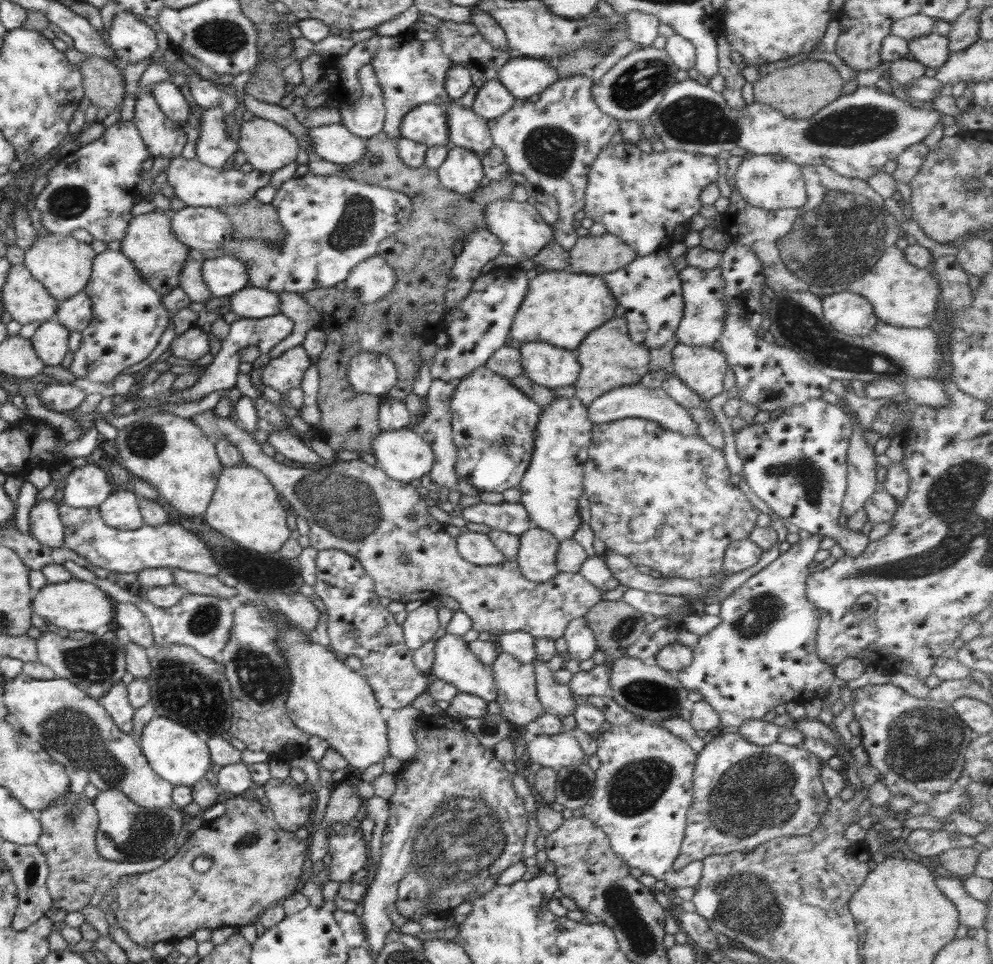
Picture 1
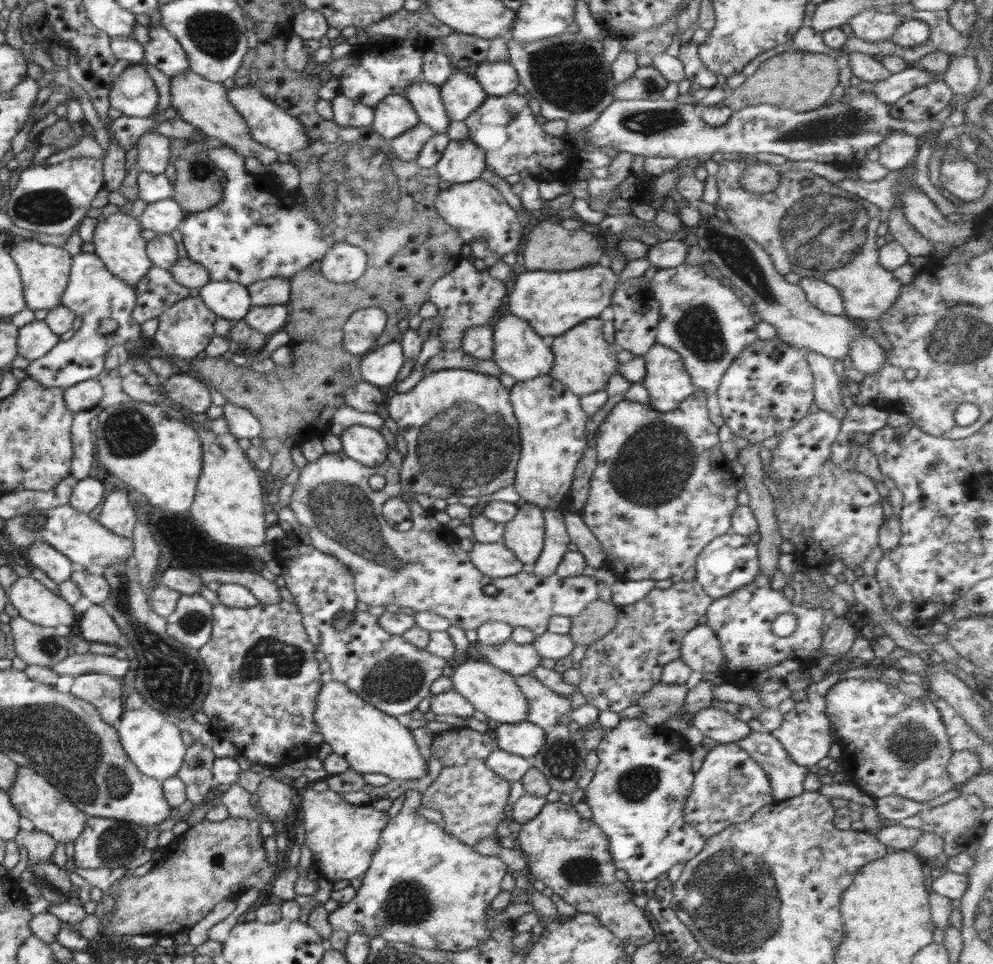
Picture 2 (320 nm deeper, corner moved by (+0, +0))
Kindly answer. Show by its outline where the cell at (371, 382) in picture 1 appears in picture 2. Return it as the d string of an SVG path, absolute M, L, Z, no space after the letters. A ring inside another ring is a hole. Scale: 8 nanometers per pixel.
M397 341L369 350L359 364L361 379L390 392L405 360L401 343Z

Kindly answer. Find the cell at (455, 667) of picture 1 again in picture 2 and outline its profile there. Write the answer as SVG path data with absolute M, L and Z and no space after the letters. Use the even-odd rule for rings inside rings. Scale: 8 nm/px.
M468 658L449 677L452 679L453 689L476 710L483 712L492 724L516 724L527 720L529 704L514 677L487 660Z

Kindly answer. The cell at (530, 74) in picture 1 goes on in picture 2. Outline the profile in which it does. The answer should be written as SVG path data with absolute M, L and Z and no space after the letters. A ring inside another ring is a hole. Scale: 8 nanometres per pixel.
M486 62L474 66L474 76L486 94L506 96L516 90L519 76L509 62Z

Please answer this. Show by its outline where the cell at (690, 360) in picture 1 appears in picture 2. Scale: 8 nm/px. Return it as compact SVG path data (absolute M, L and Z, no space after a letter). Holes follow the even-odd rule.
M656 343L643 357L646 368L641 383L648 389L649 406L656 411L670 412L696 391L675 350Z

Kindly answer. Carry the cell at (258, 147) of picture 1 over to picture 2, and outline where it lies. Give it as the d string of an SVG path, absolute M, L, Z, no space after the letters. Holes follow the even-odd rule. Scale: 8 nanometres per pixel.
M192 70L177 74L171 78L171 106L178 109L180 119L186 121L198 131L203 132L203 134L217 138L230 150L236 151L245 158L252 158L253 156L266 166L278 162L279 153L252 138L246 121L229 103L227 90L224 88L223 83L206 80Z

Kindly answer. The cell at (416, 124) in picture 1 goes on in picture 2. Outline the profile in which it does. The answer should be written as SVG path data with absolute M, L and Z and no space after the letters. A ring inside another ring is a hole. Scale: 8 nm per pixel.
M393 94L385 96L374 106L374 132L386 140L394 138L420 124L420 117L405 96Z

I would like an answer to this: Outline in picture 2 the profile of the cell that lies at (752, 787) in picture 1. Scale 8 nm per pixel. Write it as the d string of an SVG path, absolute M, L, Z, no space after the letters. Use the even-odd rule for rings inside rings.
M721 743L712 747L694 776L693 787L685 804L684 818L705 839L730 827L731 824L746 822L763 806L778 802L771 795L767 774L735 743Z

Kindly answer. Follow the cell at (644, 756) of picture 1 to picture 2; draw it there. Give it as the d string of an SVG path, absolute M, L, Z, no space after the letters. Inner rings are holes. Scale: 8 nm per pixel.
M620 718L619 725L606 729L595 750L599 758L594 777L583 789L583 801L592 811L592 820L607 836L617 869L624 870L634 882L650 882L668 872L676 863L685 863L705 845L705 838L684 818L685 804L695 779L691 767L691 748L678 730L652 727L641 718Z

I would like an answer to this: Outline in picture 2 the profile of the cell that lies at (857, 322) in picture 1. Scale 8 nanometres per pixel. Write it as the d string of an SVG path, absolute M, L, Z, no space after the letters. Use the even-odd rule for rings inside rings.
M802 277L797 282L806 293L807 299L822 312L833 315L846 314L842 295L831 284L816 277Z

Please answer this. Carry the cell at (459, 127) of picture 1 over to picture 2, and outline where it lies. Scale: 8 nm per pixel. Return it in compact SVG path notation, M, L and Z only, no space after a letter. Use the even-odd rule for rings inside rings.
M420 79L412 81L404 89L403 95L420 117L420 122L436 133L444 134L448 131L452 121L444 109L439 86Z

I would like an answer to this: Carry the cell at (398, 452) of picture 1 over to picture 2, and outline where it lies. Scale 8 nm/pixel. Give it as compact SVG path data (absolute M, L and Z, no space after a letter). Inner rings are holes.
M356 424L346 428L339 438L341 452L363 466L372 468L388 461L388 444L379 429Z

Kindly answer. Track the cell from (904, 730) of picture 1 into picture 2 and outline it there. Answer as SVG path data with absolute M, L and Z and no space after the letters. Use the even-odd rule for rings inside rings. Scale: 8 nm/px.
M880 678L840 679L827 690L825 713L840 735L840 741L836 742L842 749L838 760L845 776L866 794L874 798L896 795L924 804L957 786L946 770L954 754L950 747L950 737L938 707L929 694L914 699L894 685L880 681Z

